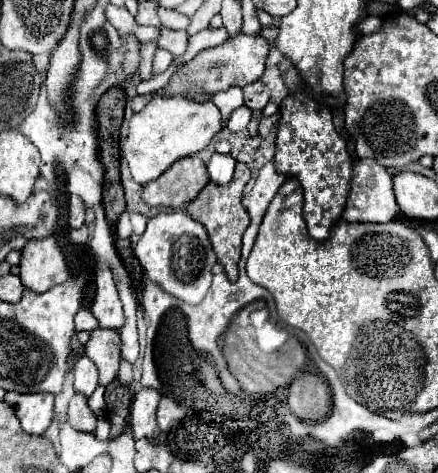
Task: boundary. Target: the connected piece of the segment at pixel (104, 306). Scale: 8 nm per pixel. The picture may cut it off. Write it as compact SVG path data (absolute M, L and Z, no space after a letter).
M98 269L94 281L96 281L96 297L90 311L100 321L100 327L120 329L124 325L124 311L112 273L108 269L104 271Z

